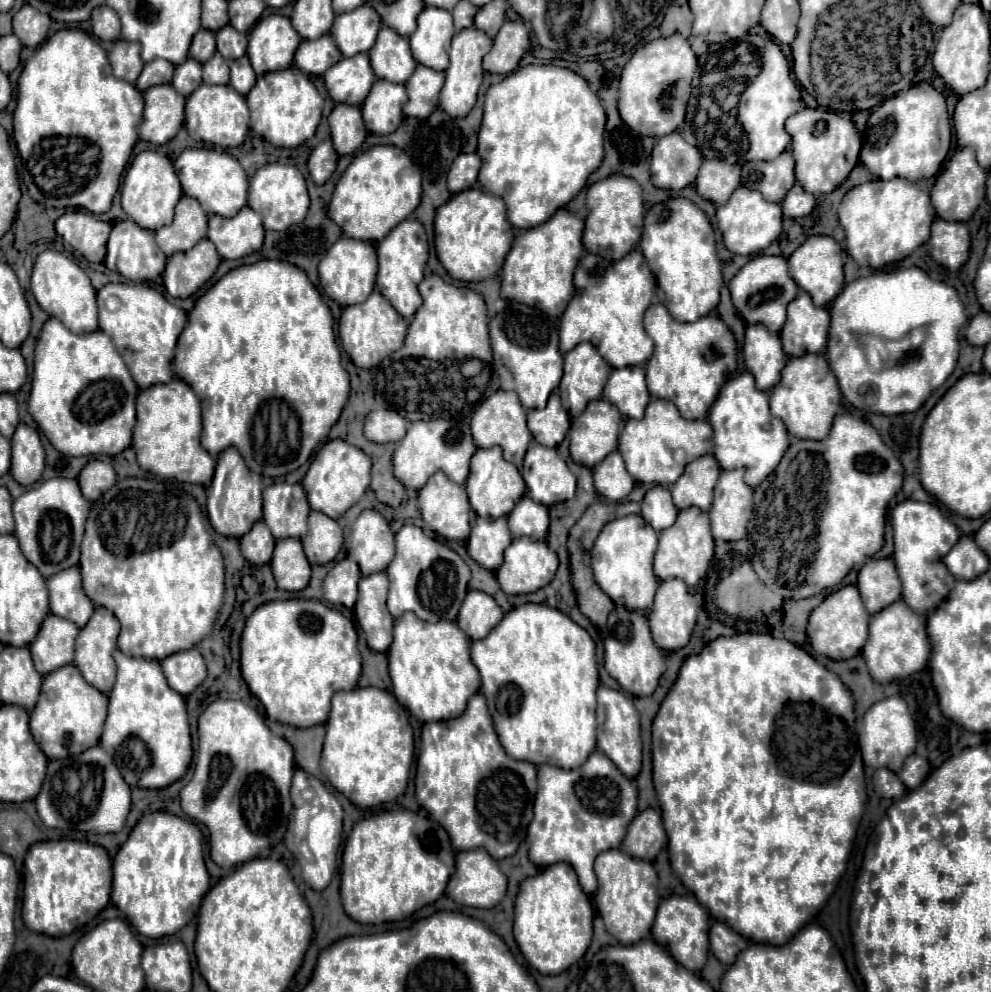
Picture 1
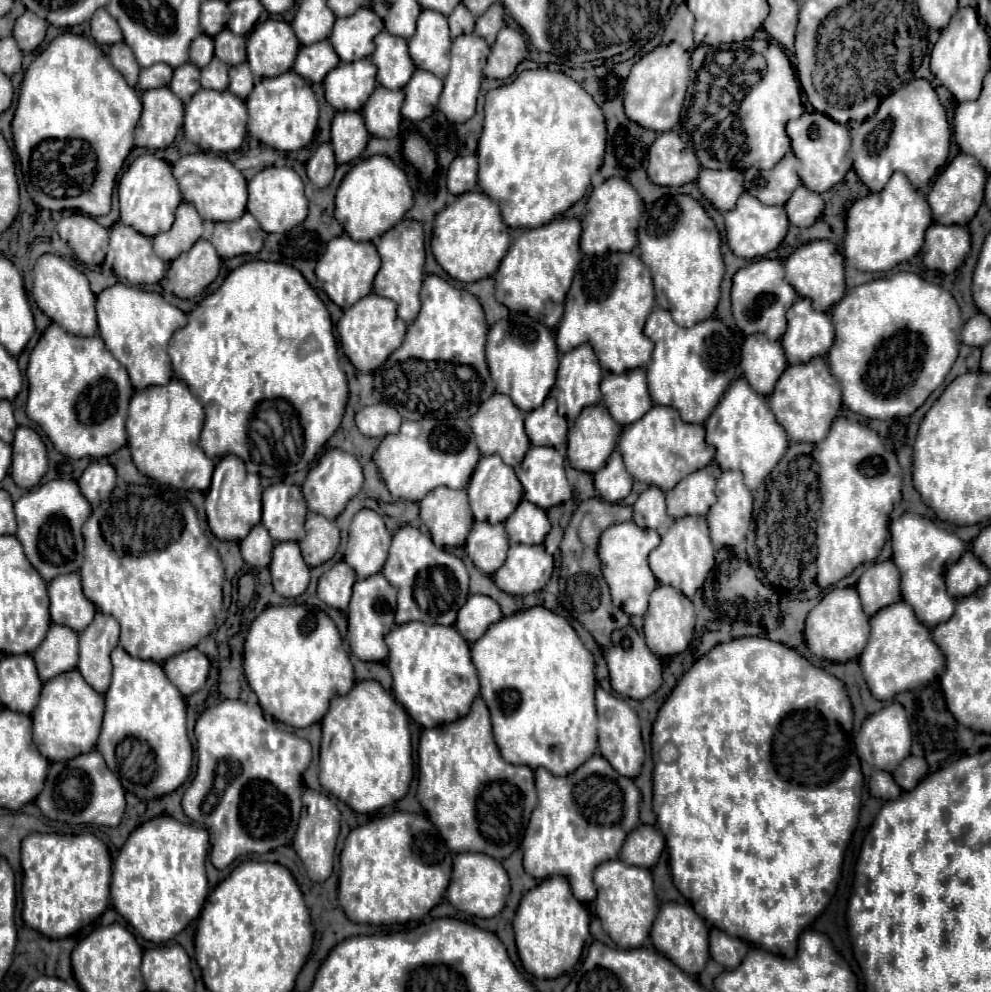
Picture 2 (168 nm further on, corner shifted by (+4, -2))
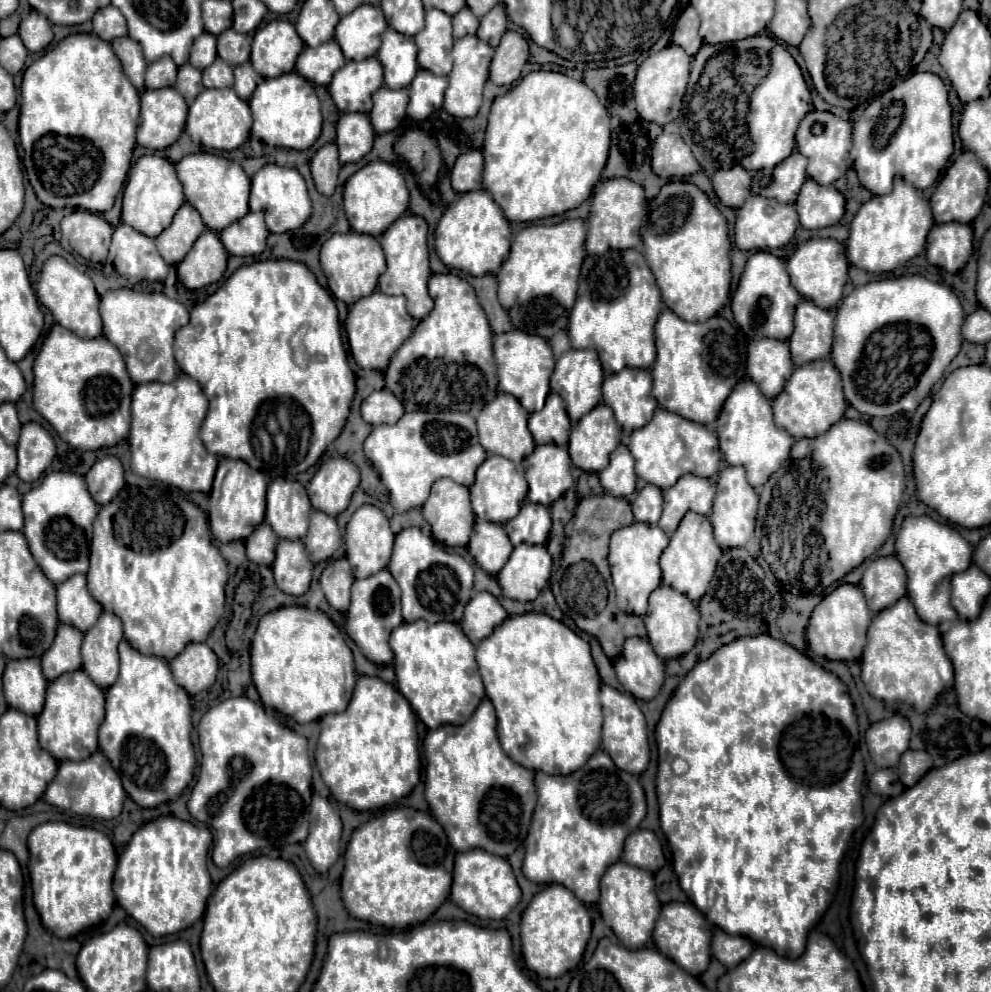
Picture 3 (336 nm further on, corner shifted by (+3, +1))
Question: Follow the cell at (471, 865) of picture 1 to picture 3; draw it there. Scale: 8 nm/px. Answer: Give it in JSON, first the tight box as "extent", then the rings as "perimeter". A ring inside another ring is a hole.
{"extent":[450,848,520,920],"perimeter":[[[482,848],[460,852],[454,860],[454,882],[450,898],[462,910],[490,920],[502,920],[520,900],[520,888],[516,876],[506,858],[494,856]]]}

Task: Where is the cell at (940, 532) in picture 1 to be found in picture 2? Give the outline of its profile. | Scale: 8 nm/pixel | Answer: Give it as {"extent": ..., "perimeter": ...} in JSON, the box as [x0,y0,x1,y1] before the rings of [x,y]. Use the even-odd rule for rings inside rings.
{"extent":[891,513,967,629],"perimeter":[[[903,513],[899,519],[891,521],[891,541],[893,541],[893,563],[901,571],[901,595],[913,607],[917,619],[925,623],[929,629],[937,627],[937,623],[945,623],[949,615],[953,615],[955,601],[949,597],[945,589],[945,567],[949,563],[957,563],[965,553],[967,545],[951,531],[937,527],[933,521]]]}

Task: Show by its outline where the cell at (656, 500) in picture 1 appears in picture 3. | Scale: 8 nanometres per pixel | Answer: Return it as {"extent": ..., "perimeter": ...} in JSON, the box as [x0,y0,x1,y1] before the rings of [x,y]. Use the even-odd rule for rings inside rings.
{"extent":[632,484,664,524],"perimeter":[[[646,484],[636,500],[632,502],[632,512],[634,512],[634,518],[636,522],[648,522],[648,524],[656,524],[660,520],[660,514],[662,514],[662,506],[664,506],[664,500],[662,500],[662,490],[652,486],[652,484]]]}

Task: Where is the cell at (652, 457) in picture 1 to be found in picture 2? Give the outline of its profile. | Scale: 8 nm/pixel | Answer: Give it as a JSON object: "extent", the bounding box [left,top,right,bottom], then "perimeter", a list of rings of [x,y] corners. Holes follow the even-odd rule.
{"extent":[619,405,713,491],"perimeter":[[[653,405],[645,419],[623,429],[619,451],[629,475],[641,483],[657,485],[661,491],[673,489],[685,475],[707,467],[713,461],[713,447],[705,443],[705,427],[685,423],[673,407]]]}

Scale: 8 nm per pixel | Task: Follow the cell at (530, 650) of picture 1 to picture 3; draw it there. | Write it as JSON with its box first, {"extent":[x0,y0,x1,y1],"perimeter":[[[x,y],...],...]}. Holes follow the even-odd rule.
{"extent":[476,612,602,774],"perimeter":[[[526,612],[526,614],[518,614],[518,616],[508,616],[498,628],[494,628],[494,632],[490,636],[486,636],[486,640],[480,642],[480,646],[476,648],[476,662],[480,666],[480,676],[484,680],[484,688],[486,688],[486,696],[492,700],[494,708],[496,708],[496,716],[498,716],[498,738],[500,744],[504,748],[504,752],[518,762],[524,768],[532,768],[532,770],[542,770],[546,774],[572,774],[578,768],[582,768],[582,764],[586,764],[586,760],[598,750],[600,746],[600,732],[602,732],[602,710],[600,710],[600,700],[598,700],[598,690],[600,690],[600,676],[598,670],[592,662],[590,656],[590,646],[576,634],[572,632],[568,626],[564,626],[562,622],[550,618],[548,614],[536,614],[536,612]]]}

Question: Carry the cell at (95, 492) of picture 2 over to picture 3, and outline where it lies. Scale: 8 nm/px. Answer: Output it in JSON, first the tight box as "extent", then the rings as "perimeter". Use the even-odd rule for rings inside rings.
{"extent":[84,456,124,506],"perimeter":[[[106,456],[94,462],[84,480],[94,502],[102,506],[108,504],[124,486],[124,470],[116,456]]]}

